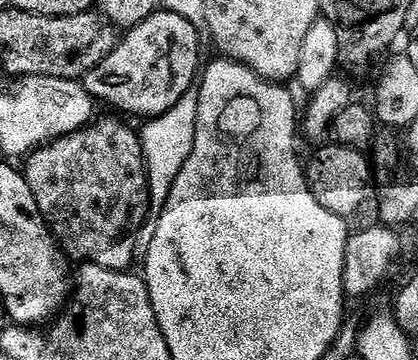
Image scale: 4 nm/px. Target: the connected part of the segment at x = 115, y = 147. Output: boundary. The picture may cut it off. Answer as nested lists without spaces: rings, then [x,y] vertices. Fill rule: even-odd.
[[[100,120],[88,125],[86,128],[79,128],[76,132],[71,132],[65,136],[60,136],[57,140],[49,140],[46,144],[41,144],[35,152],[31,153],[23,161],[22,171],[28,180],[30,190],[40,207],[40,213],[48,221],[48,227],[52,229],[52,235],[56,237],[59,247],[63,249],[69,257],[77,256],[77,261],[86,264],[97,264],[103,268],[109,268],[115,272],[127,272],[136,260],[136,247],[140,244],[140,231],[144,228],[144,223],[148,220],[148,208],[152,204],[152,193],[148,186],[148,166],[144,159],[144,145],[141,137],[136,136],[136,132],[128,124],[123,124],[120,120]]]

